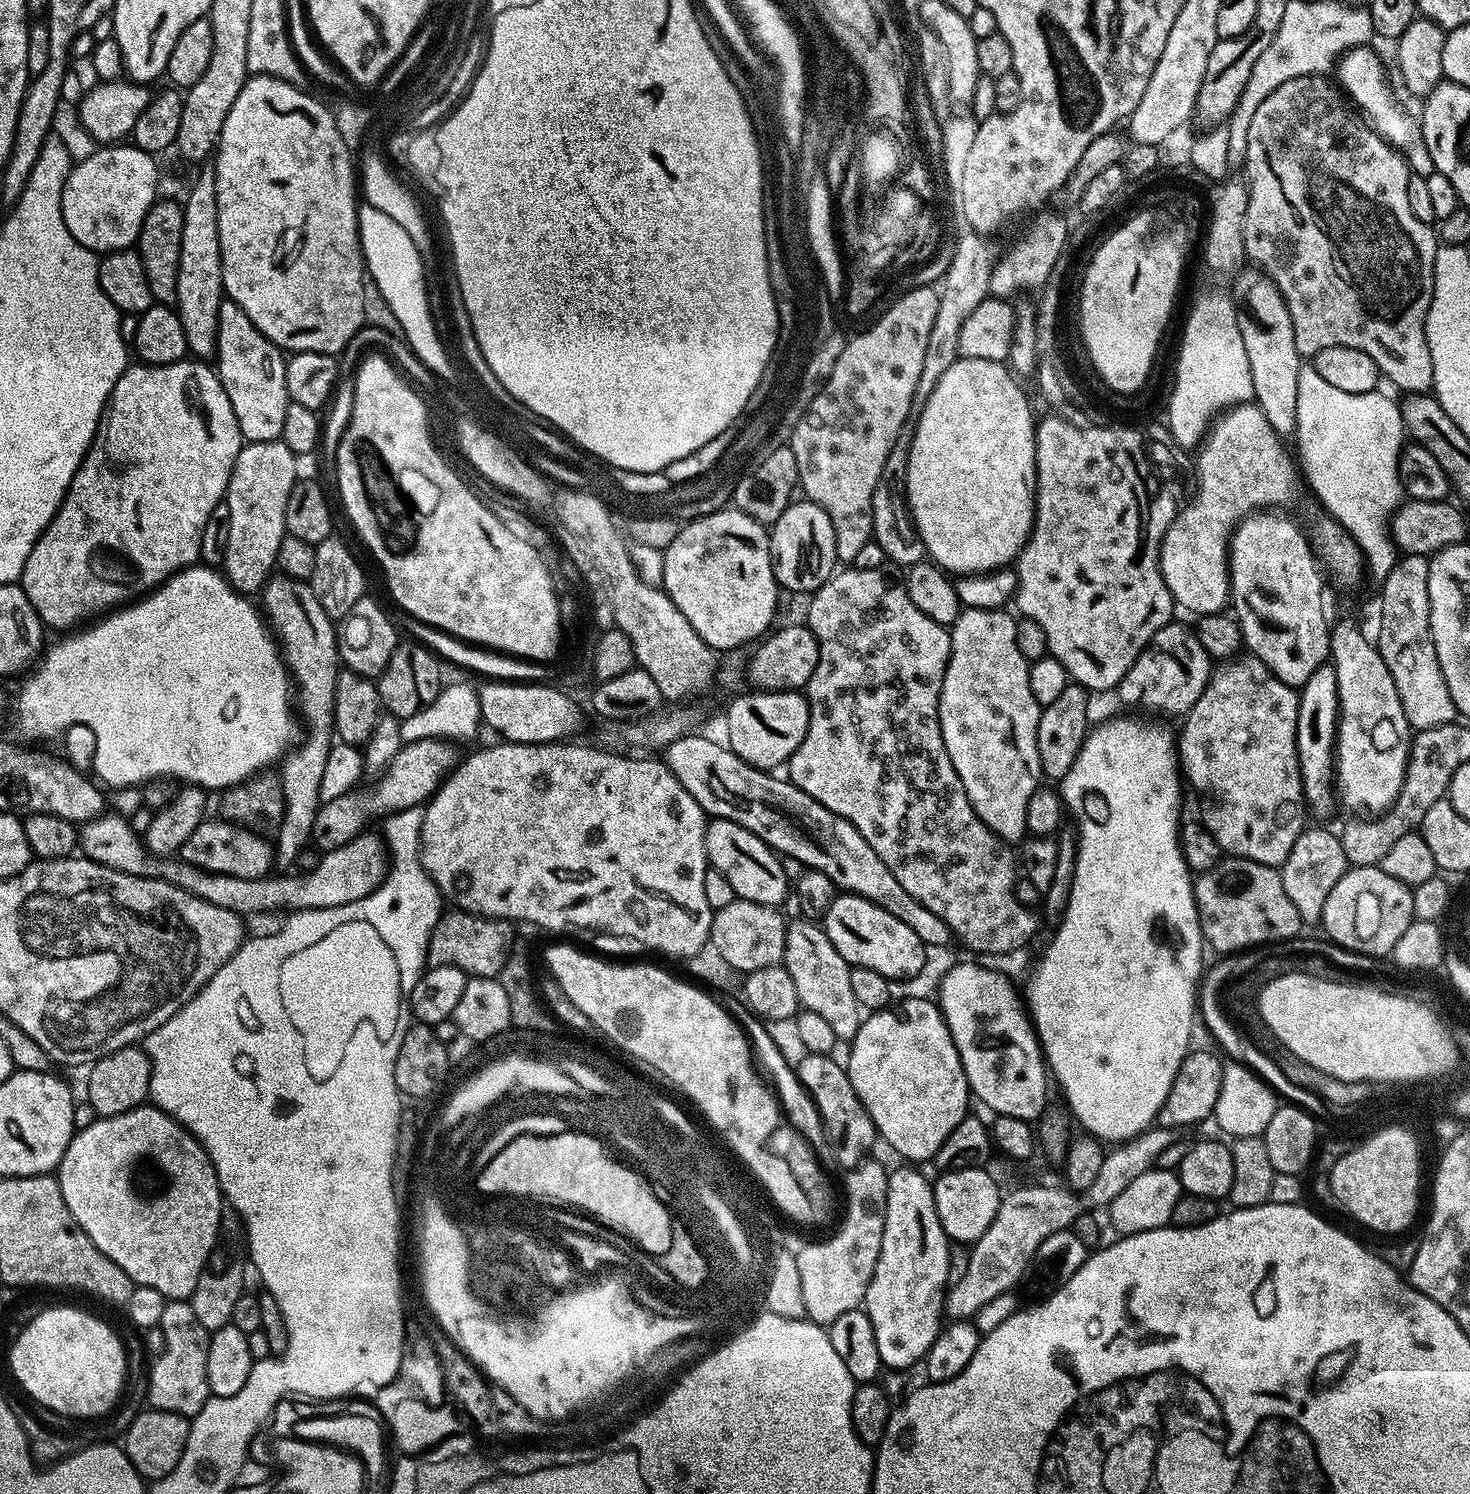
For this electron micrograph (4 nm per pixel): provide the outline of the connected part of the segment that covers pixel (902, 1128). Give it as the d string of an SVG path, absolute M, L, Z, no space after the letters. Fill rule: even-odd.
M904 1000L900 1004L900 1008L893 1007L891 1010L876 1010L871 1013L872 1016L861 1023L857 1034L850 1041L852 1049L848 1052L848 1064L846 1063L846 1075L848 1077L848 1087L852 1090L852 1095L856 1097L861 1108L864 1109L869 1120L872 1121L872 1127L876 1129L879 1139L885 1140L894 1151L900 1156L905 1156L905 1161L920 1162L916 1160L931 1161L935 1157L938 1146L942 1146L942 1142L946 1142L946 1138L950 1134L950 1130L954 1130L954 1126L958 1126L958 1122L962 1122L962 1118L969 1115L968 1100L970 1101L970 1089L968 1079L964 1073L964 1067L960 1061L958 1050L954 1046L954 1038L948 1029L948 1023L944 1020L944 1014L940 1011L935 1003L932 1004L928 1000Z

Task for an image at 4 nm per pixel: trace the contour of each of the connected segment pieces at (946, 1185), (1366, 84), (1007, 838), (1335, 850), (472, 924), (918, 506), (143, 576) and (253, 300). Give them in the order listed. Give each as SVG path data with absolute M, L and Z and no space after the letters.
M984 1166L974 1168L956 1168L952 1172L940 1172L932 1184L934 1202L938 1210L938 1218L944 1227L944 1233L949 1241L961 1240L964 1246L971 1245L994 1222L994 1214L998 1214L998 1206L1002 1188L996 1185L996 1180L984 1169Z
M1368 46L1352 48L1340 57L1338 61L1338 72L1340 68L1339 87L1347 93L1351 103L1367 117L1379 136L1402 153L1404 159L1408 161L1409 169L1415 175L1428 176L1434 169L1430 150L1426 150L1426 142L1420 132L1419 123L1413 117L1411 120L1404 113L1403 106L1396 101L1396 96L1392 93L1391 86L1388 85L1388 76L1384 73L1384 68L1380 65L1379 58L1370 49L1371 47Z
M964 608L956 620L950 625L951 646L948 655L948 665L942 678L940 687L940 729L942 738L946 746L946 754L950 754L950 762L966 790L966 798L978 814L980 821L989 828L999 840L1004 841L1009 846L1016 846L1025 839L1028 827L1027 807L1030 806L1030 796L1034 794L1036 788L1042 784L1042 773L1040 770L1040 759L1038 758L1038 718L1042 711L1042 705L1034 698L1030 690L1030 674L1028 673L1029 660L1024 657L1022 650L1018 650L1016 641L1016 620L1007 616L1007 611L991 608L982 610L981 608Z
M1305 827L1298 842L1294 842L1294 850L1290 850L1290 858L1286 858L1286 862L1279 869L1286 895L1290 902L1294 902L1294 910L1298 910L1305 925L1321 923L1326 898L1330 898L1330 890L1334 890L1338 878L1342 878L1342 874L1347 872L1349 867L1346 854L1342 850L1342 842L1335 831Z
M463 910L445 911L434 926L428 943L428 968L454 966L469 978L499 977L514 951L512 945L513 925L507 920L494 920L490 916L478 916Z
M956 358L956 361L941 374L916 420L916 433L910 436L912 445L908 451L908 479L906 481L906 508L910 513L911 523L916 533L922 538L924 551L930 557L931 563L943 568L956 578L978 576L985 572L994 572L998 568L1011 565L1028 535L1032 533L1032 523L1036 517L1036 429L1032 420L1032 408L1019 388L1017 377L1005 365L986 358Z
M196 358L175 360L173 364L136 362L124 369L114 390L108 395L103 417L100 425L96 427L96 437L84 455L80 469L74 474L60 508L46 526L44 533L38 538L38 542L34 542L34 546L30 550L30 558L26 558L26 566L18 581L26 598L30 598L30 606L34 606L34 610L40 616L40 623L49 629L75 629L76 620L82 619L83 616L93 615L92 617L95 617L97 614L107 613L133 598L143 597L159 588L164 581L169 580L177 572L193 567L200 560L202 530L206 530L206 522L210 522L210 514L214 514L216 507L225 499L228 483L234 470L234 462L242 447L238 418L234 418L234 406L230 406L230 398L226 398L226 390L222 386L215 367L208 365L207 368L204 364L207 363Z
M252 76L242 86L242 94L234 98L230 114L222 126L222 134L214 161L216 185L218 186L218 234L222 250L222 278L227 299L233 300L262 330L266 338L276 343L277 348L293 352L327 352L340 354L345 351L350 338L365 323L364 280L366 265L360 250L360 229L358 227L358 176L352 173L352 156L348 153L350 144L339 133L337 113L328 109L320 100L304 93L303 87L288 84L277 76Z

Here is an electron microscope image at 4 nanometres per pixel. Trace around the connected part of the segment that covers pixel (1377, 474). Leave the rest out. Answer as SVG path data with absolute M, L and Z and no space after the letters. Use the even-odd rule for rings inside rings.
M1304 366L1300 369L1300 377L1298 378L1298 402L1296 403L1296 431L1294 440L1312 440L1312 472L1303 474L1305 483L1310 484L1313 492L1325 507L1325 513L1338 521L1341 526L1347 530L1350 535L1360 536L1360 541L1356 543L1357 548L1364 544L1360 549L1360 555L1372 556L1372 565L1368 568L1376 568L1376 572L1384 572L1388 576L1392 567L1396 565L1398 559L1398 549L1392 542L1392 533L1390 531L1390 514L1395 512L1405 499L1404 487L1400 478L1400 452L1406 442L1406 433L1404 424L1399 418L1399 407L1390 404L1389 400L1382 395L1381 391L1367 392L1366 394L1347 394L1344 390L1335 389L1334 386L1328 385L1327 381L1323 381L1311 367Z

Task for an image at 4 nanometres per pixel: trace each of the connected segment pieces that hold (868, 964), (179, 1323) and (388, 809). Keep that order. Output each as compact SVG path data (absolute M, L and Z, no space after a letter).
M836 894L822 914L822 929L849 966L878 970L889 982L916 976L924 968L926 945L894 914L872 904L866 898L851 894Z
M169 1300L162 1310L158 1327L166 1334L166 1350L151 1361L152 1373L148 1376L148 1404L163 1412L173 1412L179 1416L193 1417L206 1406L210 1398L206 1382L206 1354L210 1350L210 1334L202 1322L198 1322L198 1314L194 1314L194 1306L188 1300Z
M435 737L410 740L400 747L404 748L397 750L396 757L389 764L387 761L378 779L370 785L372 787L355 788L338 798L321 803L312 827L311 841L316 850L325 853L352 841L363 831L362 826L370 816L387 818L394 812L401 812L404 808L423 805L436 791L441 780L449 773L457 759L457 745Z

